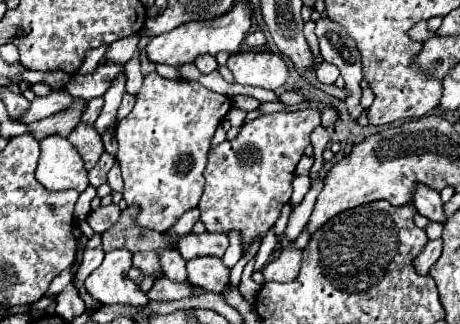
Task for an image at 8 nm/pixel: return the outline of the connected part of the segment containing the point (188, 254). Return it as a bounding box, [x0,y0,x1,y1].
[176,232,228,260]

